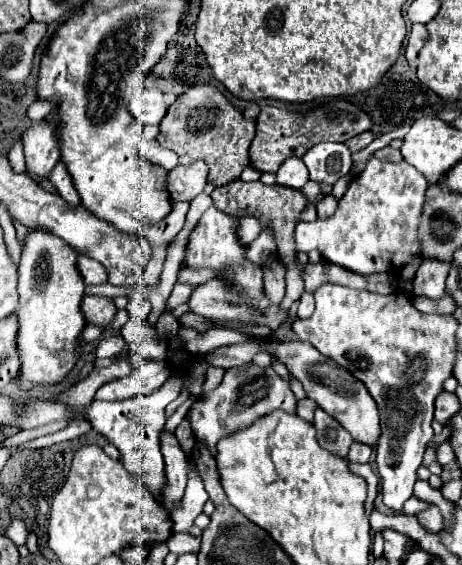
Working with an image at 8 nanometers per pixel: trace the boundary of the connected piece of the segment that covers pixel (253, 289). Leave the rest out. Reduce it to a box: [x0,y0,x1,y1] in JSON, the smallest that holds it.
[184,207,264,299]

